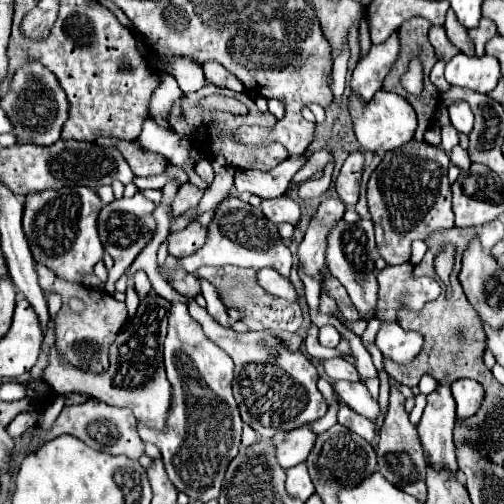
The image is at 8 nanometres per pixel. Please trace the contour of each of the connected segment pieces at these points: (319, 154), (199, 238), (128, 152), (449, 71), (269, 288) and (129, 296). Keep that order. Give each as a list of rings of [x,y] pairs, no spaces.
[[[329,149],[315,151],[315,153],[309,157],[307,165],[305,165],[301,171],[297,171],[297,173],[293,175],[291,183],[293,183],[293,185],[301,185],[303,181],[307,181],[307,179],[311,179],[311,177],[323,173],[323,169],[325,169],[325,165],[327,165],[329,161],[333,161],[333,153],[331,153]]]
[[[193,221],[187,229],[171,235],[169,253],[173,257],[187,257],[187,255],[195,253],[199,247],[203,247],[205,241],[207,241],[207,227]]]
[[[105,137],[105,139],[97,139],[97,145],[109,145],[121,151],[121,155],[125,157],[125,161],[129,163],[131,171],[137,177],[147,177],[150,175],[159,175],[163,171],[165,159],[161,155],[153,155],[153,153],[145,153],[139,149],[139,145],[135,141],[119,141],[115,137]]]
[[[459,53],[445,65],[445,79],[449,85],[467,87],[477,93],[491,93],[499,77],[499,61],[491,55],[467,57]]]
[[[261,269],[257,273],[257,279],[259,279],[259,285],[267,293],[281,297],[281,299],[287,299],[287,301],[297,301],[297,291],[295,291],[293,283],[285,277],[281,277],[275,269]]]
[[[128,283],[125,304],[130,318],[133,318],[135,316],[139,303],[140,303],[139,296],[137,295],[134,289],[133,283]]]

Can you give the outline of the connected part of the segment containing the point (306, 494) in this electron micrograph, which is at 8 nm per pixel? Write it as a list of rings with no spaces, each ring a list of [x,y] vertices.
[[[299,463],[299,465],[295,465],[295,467],[291,467],[287,471],[285,487],[289,489],[289,495],[299,497],[301,501],[307,501],[315,493],[313,481],[311,481],[311,477],[307,473],[307,465],[305,463]]]

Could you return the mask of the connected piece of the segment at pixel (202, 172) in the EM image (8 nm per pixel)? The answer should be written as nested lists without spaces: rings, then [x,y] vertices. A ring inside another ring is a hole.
[[[209,161],[198,162],[195,165],[195,171],[206,183],[212,183],[214,179],[214,170]]]

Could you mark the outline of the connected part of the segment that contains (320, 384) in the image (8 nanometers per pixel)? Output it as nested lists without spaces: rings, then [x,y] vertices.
[[[320,377],[317,382],[317,387],[324,396],[328,406],[331,405],[333,401],[337,400],[337,396],[333,391],[332,385],[326,378]]]

